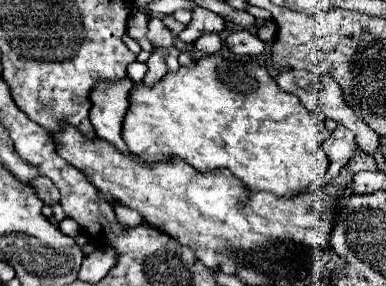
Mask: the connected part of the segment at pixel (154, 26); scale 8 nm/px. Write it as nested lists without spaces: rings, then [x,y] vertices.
[[[150,18],[148,22],[148,38],[156,48],[170,48],[174,46],[174,34],[164,26],[160,18]]]

